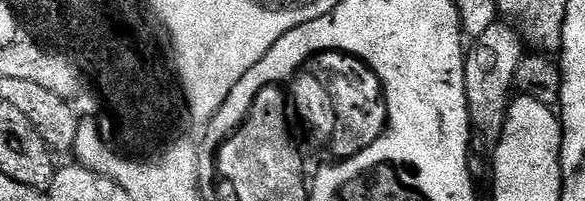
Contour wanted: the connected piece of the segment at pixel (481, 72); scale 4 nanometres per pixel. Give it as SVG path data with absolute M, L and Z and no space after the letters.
M498 19L487 31L482 31L467 46L464 59L464 78L466 79L466 99L475 136L495 146L506 127L508 106L514 97L516 72L521 57L525 56L526 45L512 30L511 25Z

